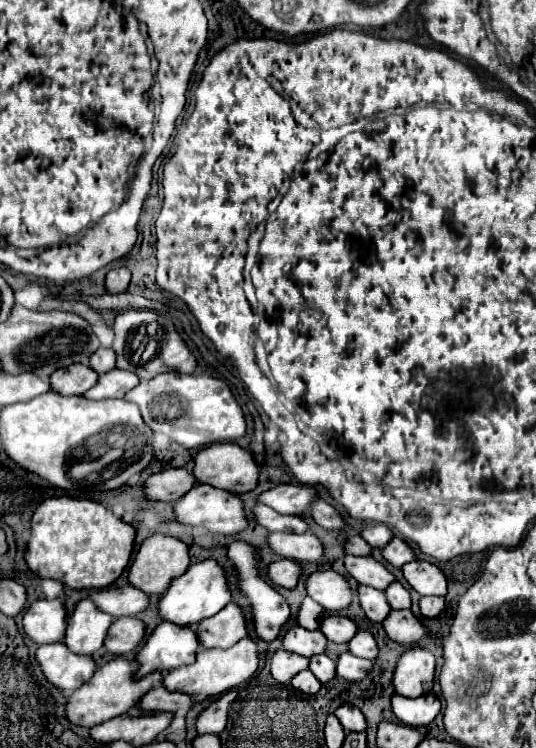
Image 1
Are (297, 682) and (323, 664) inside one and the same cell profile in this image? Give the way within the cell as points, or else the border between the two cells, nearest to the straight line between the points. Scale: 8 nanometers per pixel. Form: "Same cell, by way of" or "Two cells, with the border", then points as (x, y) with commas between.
Two cells, with the border (309, 669), (310, 671), (312, 671), (312, 673), (314, 673), (316, 679), (318, 679), (318, 681), (320, 681), (320, 683), (323, 684)

